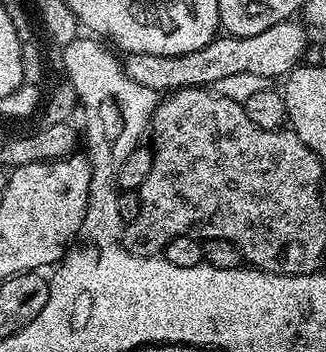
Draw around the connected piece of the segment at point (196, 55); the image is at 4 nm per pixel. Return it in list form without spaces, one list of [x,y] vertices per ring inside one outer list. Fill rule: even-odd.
[[[294,19],[284,20],[255,34],[254,37],[238,38],[236,36],[218,35],[201,49],[196,49],[191,53],[178,55],[130,53],[123,60],[123,71],[136,83],[157,93],[167,93],[184,87],[212,87],[220,79],[238,73],[258,75],[267,79],[274,79],[278,76],[281,78],[287,76],[293,67],[301,62],[306,47],[310,43],[310,37],[307,37],[306,33],[308,33],[307,28],[301,22]]]

